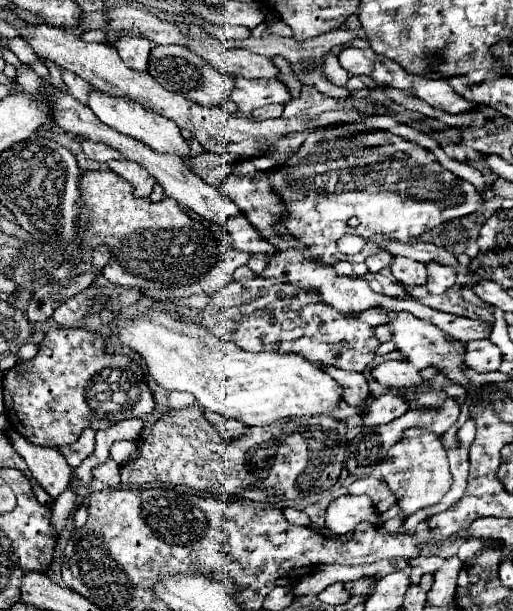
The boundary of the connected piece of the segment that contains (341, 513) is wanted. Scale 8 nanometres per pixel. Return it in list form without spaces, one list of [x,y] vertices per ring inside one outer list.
[[[338,496],[326,508],[326,526],[334,534],[352,532],[360,522],[380,524],[378,514],[368,496]]]

